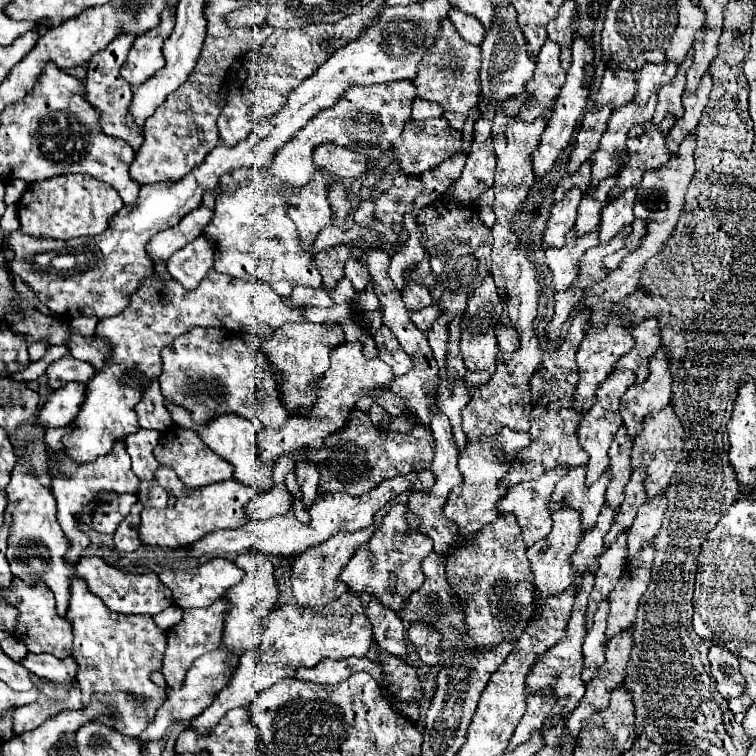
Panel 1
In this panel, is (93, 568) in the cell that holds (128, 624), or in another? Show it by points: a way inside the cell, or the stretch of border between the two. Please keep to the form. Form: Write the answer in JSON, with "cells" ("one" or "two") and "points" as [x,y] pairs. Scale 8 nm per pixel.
{"cells":"two","points":[[74,573],[81,580],[85,581],[89,592],[100,597],[110,611],[121,614],[148,614],[153,616]]}

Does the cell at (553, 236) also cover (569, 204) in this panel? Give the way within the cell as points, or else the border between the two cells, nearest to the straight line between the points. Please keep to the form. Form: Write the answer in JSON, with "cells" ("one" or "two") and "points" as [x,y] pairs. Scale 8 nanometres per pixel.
{"cells":"one","points":[[551,224]]}

